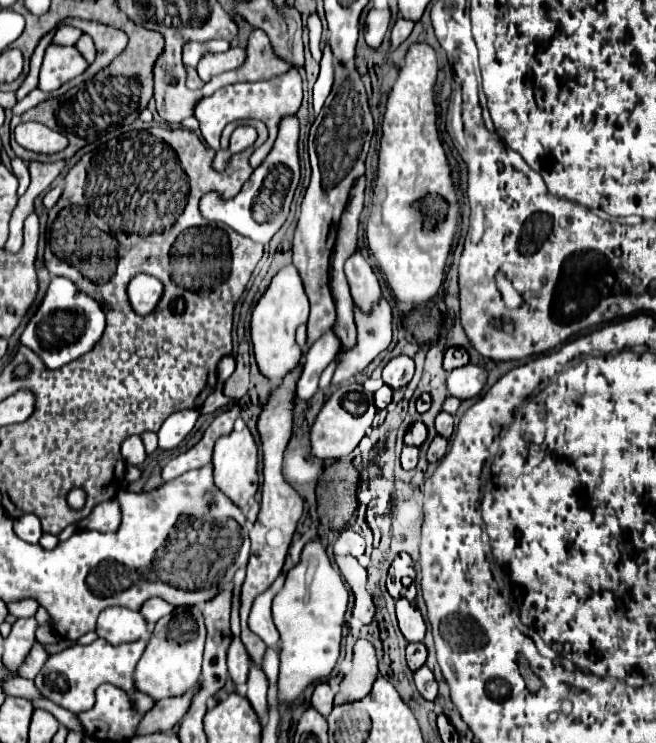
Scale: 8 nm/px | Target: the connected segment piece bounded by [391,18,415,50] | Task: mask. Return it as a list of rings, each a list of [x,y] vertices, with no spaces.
[[[399,18],[399,20],[395,22],[395,26],[393,26],[393,30],[391,30],[391,50],[395,50],[395,48],[411,34],[413,26],[415,26],[415,24],[411,24],[409,20],[403,20],[403,18]]]

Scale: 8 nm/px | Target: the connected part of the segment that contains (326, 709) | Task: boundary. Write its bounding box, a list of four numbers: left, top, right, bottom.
[311,682,333,716]

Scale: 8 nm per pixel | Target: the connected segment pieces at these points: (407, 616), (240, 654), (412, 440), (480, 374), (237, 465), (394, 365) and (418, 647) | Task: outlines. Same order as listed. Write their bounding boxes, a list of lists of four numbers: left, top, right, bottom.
[[397,598,425,642],[227,638,251,686],[407,422,427,446],[447,364,487,400],[213,426,259,506],[383,356,413,388],[407,644,427,672]]

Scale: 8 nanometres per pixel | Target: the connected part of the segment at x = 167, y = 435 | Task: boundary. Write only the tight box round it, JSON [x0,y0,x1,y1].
[159,408,199,450]

